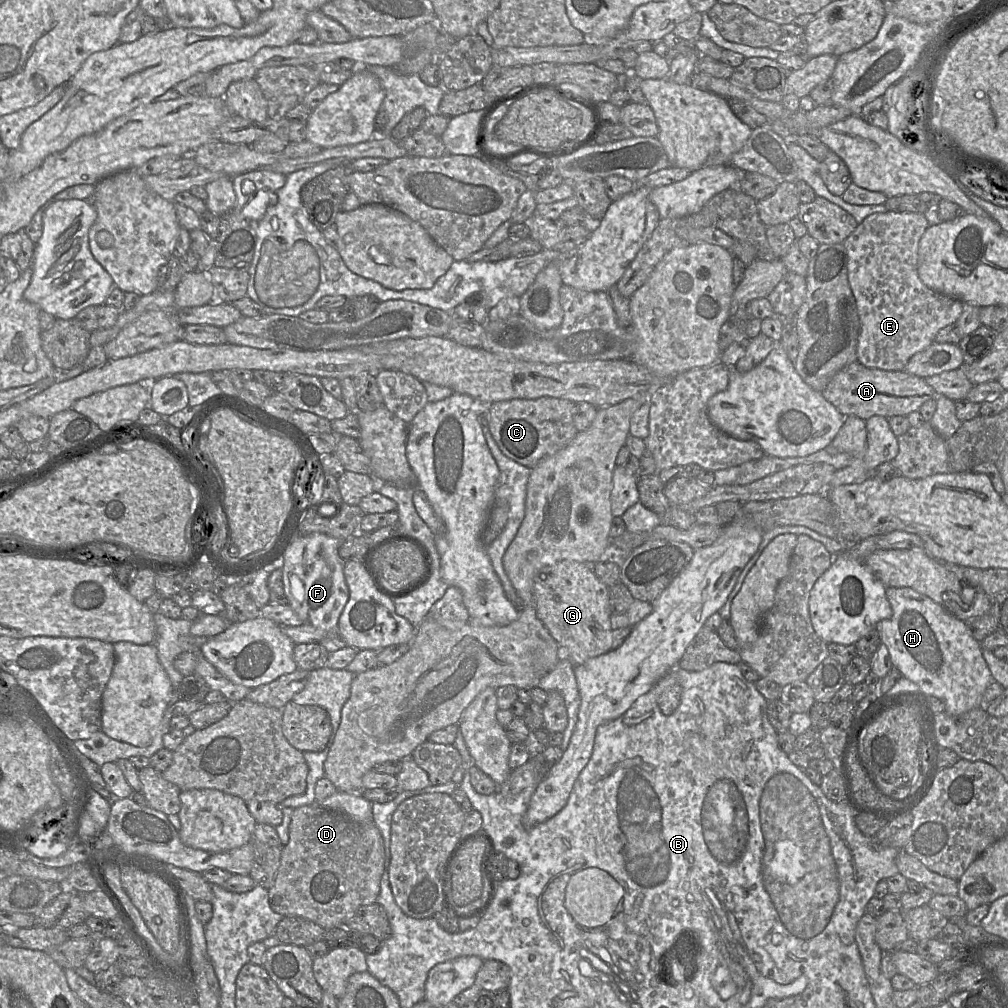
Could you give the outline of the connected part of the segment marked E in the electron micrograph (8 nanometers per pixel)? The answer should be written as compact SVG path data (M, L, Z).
M912 212L874 213L869 215L843 242L848 254L848 281L856 299L861 332L858 361L866 367L903 371L909 359L929 347L937 332L954 324L962 313L963 302L931 290L918 275L918 251L921 237L930 226L925 214Z

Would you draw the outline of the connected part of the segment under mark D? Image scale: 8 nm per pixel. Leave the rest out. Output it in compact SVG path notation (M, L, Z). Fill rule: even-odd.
M311 804L295 808L289 825L289 842L281 849L280 866L275 876L273 886L268 890L269 904L271 909L286 917L297 916L310 920L324 930L342 927L345 920L350 917L360 906L366 906L377 902L380 892L380 881L384 872L385 847L382 834L374 821L361 823L356 822L343 814L324 808L321 805Z

